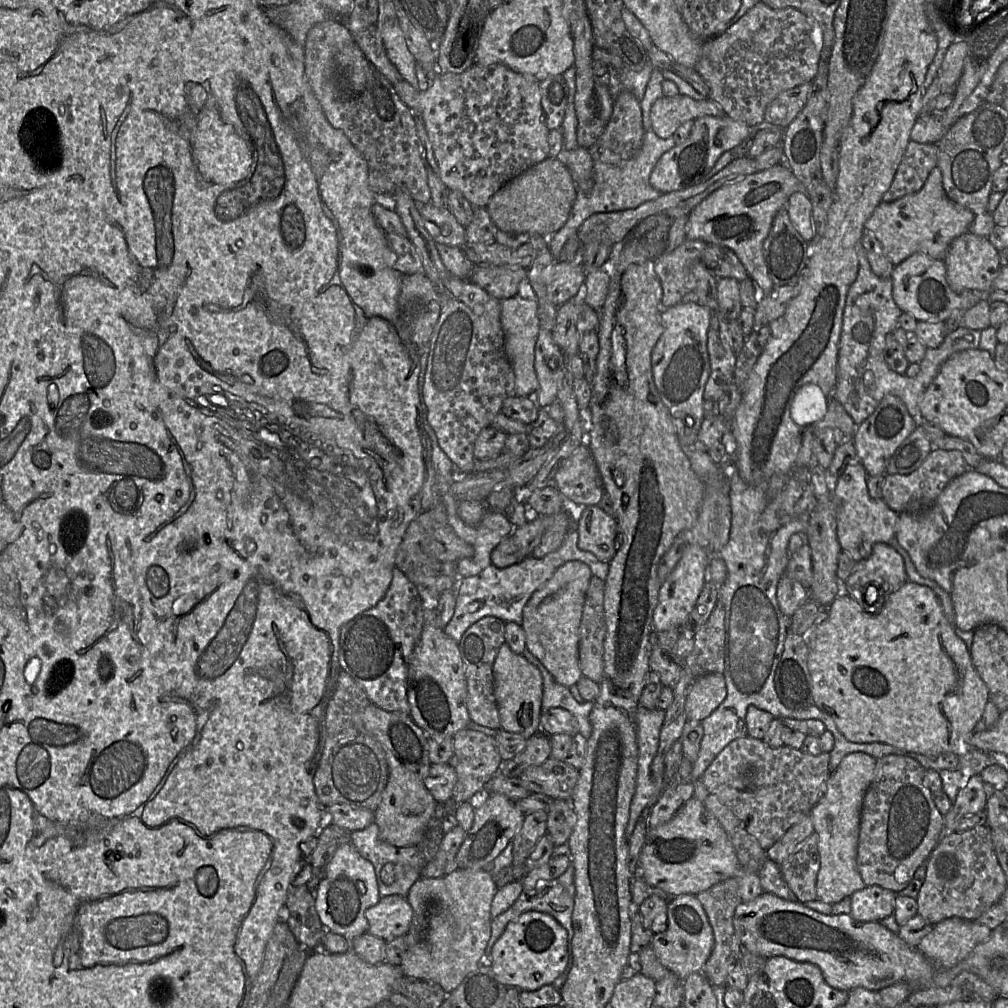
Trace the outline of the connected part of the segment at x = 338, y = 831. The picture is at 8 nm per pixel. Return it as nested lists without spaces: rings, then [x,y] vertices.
[[[328,821],[320,832],[318,846],[312,859],[312,877],[306,886],[316,898],[317,884],[324,878],[326,868],[336,850],[343,844],[351,842],[351,832]]]

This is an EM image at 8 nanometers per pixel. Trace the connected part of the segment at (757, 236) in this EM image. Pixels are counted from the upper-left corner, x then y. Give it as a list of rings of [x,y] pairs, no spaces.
[[[785,164],[746,175],[733,183],[726,183],[700,202],[688,215],[686,238],[702,240],[727,247],[735,252],[745,266],[757,289],[769,294],[775,287],[763,254],[763,243],[768,236],[777,212],[788,204],[794,192],[806,192],[804,185]]]

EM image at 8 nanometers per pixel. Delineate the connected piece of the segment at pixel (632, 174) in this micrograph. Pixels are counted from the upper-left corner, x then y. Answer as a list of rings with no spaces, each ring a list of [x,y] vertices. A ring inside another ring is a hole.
[[[652,130],[644,132],[642,146],[630,159],[617,164],[594,162],[594,186],[589,192],[577,189],[577,196],[572,205],[565,225],[548,237],[548,248],[557,260],[567,240],[575,233],[582,223],[595,213],[617,212],[634,209],[644,202],[657,199],[661,192],[652,187],[649,178],[660,157],[675,146],[673,137],[660,138]]]

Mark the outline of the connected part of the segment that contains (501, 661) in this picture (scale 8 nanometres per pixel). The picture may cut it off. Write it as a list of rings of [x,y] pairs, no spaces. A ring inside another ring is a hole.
[[[506,642],[501,646],[493,666],[494,694],[499,710],[501,729],[531,738],[540,729],[543,678],[523,654],[515,654]]]

